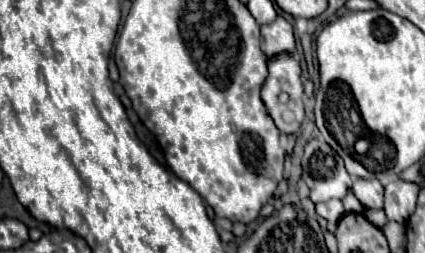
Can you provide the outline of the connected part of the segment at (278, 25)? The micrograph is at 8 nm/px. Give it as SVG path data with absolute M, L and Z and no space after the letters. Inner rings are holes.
M277 16L275 22L261 26L261 50L267 56L275 56L277 52L295 52L293 26L283 16Z

